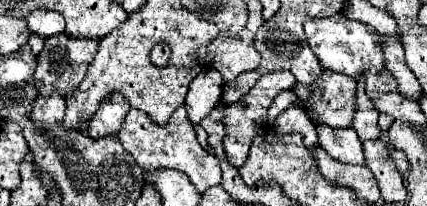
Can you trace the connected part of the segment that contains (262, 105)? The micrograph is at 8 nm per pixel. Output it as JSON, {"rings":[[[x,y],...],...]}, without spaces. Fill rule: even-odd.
{"rings":[[[278,70],[278,72],[264,74],[264,76],[250,88],[250,92],[248,92],[242,100],[238,100],[238,102],[234,102],[234,104],[228,104],[228,106],[224,108],[224,120],[222,120],[222,124],[224,124],[226,136],[224,136],[222,144],[224,144],[224,152],[226,152],[226,158],[228,158],[230,166],[236,166],[236,168],[242,166],[242,162],[244,162],[246,156],[248,156],[248,148],[250,148],[250,144],[252,144],[252,138],[268,130],[266,112],[268,112],[272,100],[274,100],[282,90],[294,88],[294,84],[296,84],[296,78],[292,78],[292,74],[290,74],[288,70]]]}

